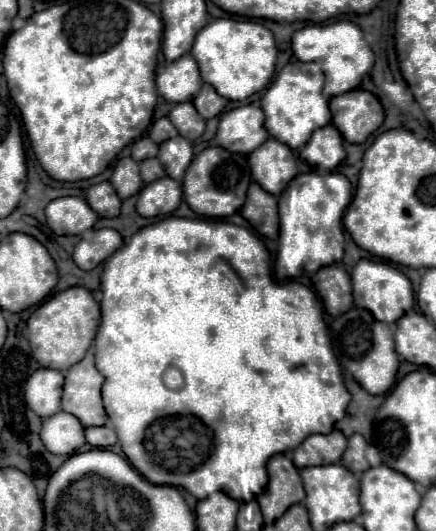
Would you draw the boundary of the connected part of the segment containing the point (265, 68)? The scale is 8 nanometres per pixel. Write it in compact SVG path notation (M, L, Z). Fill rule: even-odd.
M233 18L213 20L197 34L193 50L195 62L199 64L203 82L211 84L217 94L229 100L245 100L251 94L263 90L275 72L277 46L271 30L257 22L243 22Z

